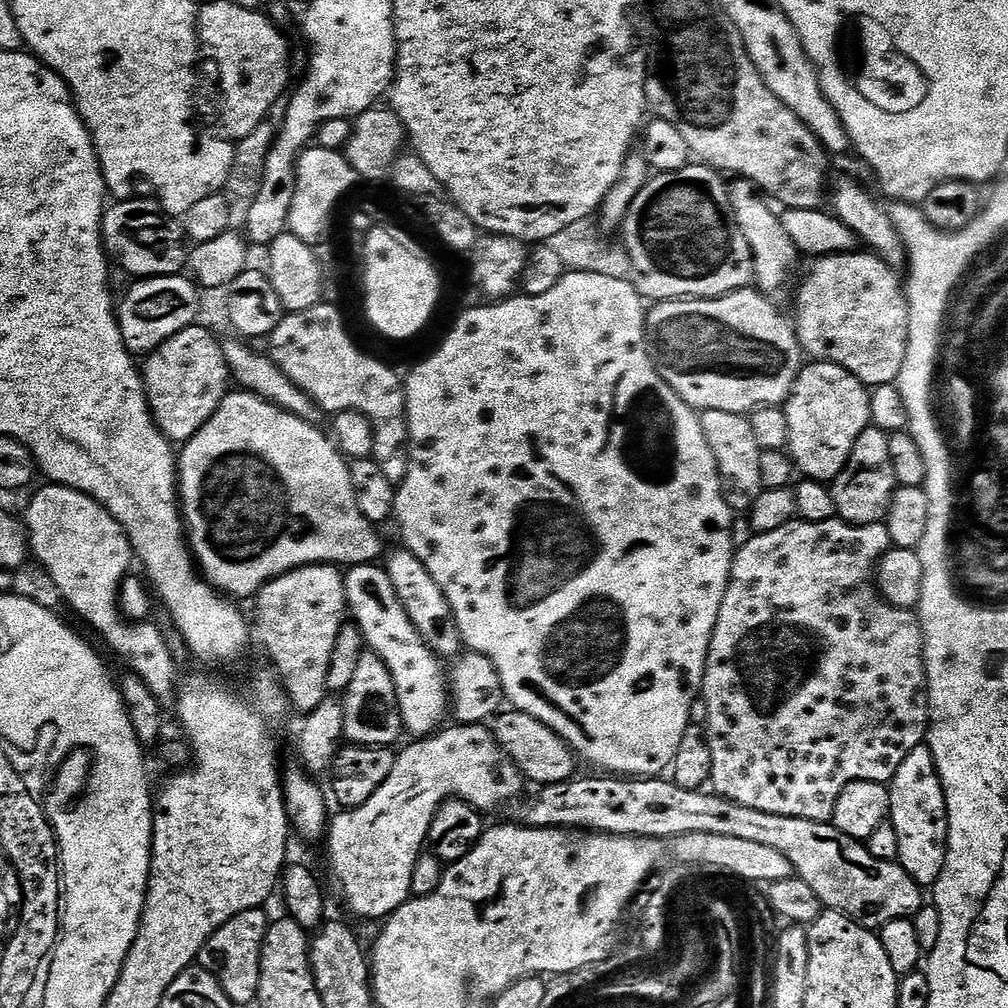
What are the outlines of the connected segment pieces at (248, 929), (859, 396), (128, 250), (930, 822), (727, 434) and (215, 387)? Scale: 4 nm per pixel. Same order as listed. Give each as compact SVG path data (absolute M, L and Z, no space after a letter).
M263 907L246 910L230 922L223 924L202 946L198 957L199 967L210 971L220 980L221 988L236 1006L257 1003L260 994L260 978L264 963L264 940L268 936L270 916Z
M828 360L805 363L783 405L788 423L787 451L809 480L831 482L846 466L858 438L873 423L872 393L850 370Z
M129 198L113 203L105 211L102 235L107 255L119 267L128 271L129 277L147 278L150 276L174 276L185 271L190 260L190 244L184 235L184 225L177 217L172 216L159 199L136 200Z
M927 743L919 744L906 754L898 774L890 781L890 823L898 834L898 863L921 886L931 886L942 874L948 853L948 811L944 787L938 774L932 749Z
M706 410L699 413L702 432L706 434L706 442L710 442L710 450L718 462L720 479L724 481L724 500L732 507L733 513L751 513L754 502L763 494L762 454L758 438L754 434L751 419L745 413L730 410Z
M193 326L162 342L162 346L147 353L145 360L148 361L142 364L144 389L156 425L169 440L187 442L215 414L229 391L230 373L224 344L210 329Z

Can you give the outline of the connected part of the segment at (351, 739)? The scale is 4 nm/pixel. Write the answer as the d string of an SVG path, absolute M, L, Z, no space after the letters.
M366 650L358 662L354 682L350 682L348 691L343 693L346 726L344 738L348 744L366 744L381 746L395 745L395 740L402 736L404 723L398 706L398 694L394 678L377 652Z

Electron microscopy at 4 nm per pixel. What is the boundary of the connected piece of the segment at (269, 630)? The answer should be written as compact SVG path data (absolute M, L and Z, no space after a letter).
M306 564L303 568L296 568L293 572L287 572L281 576L276 576L268 584L264 585L254 597L256 603L256 620L254 616L254 624L260 627L260 636L264 639L264 648L272 655L272 660L277 664L275 667L278 669L279 675L282 677L285 692L288 693L288 698L293 709L296 708L300 714L307 714L321 704L322 701L329 695L328 691L328 660L330 657L330 632L328 636L328 608L348 608L348 595L344 589L345 573L341 571L335 564Z

